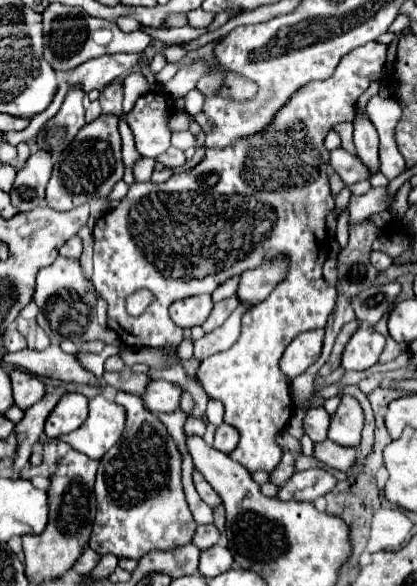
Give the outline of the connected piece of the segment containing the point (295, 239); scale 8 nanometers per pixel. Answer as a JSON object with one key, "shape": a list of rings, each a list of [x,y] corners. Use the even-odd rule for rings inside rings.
{"shape":[[[378,41],[366,43],[366,47],[358,47],[356,53],[348,53],[338,63],[330,79],[314,81],[302,87],[278,111],[274,123],[266,131],[254,137],[238,139],[226,149],[206,149],[204,159],[194,169],[176,173],[166,183],[132,183],[128,195],[118,203],[118,207],[104,213],[94,227],[94,275],[90,281],[94,285],[96,297],[108,303],[108,327],[118,327],[112,331],[118,333],[122,343],[128,335],[128,345],[132,347],[178,347],[178,343],[182,343],[183,330],[172,323],[168,307],[172,301],[196,293],[196,257],[180,257],[166,249],[198,249],[198,257],[204,261],[198,267],[198,293],[210,293],[222,285],[224,279],[240,275],[244,269],[258,267],[266,259],[272,259],[280,253],[290,255],[290,275],[286,281],[282,281],[262,303],[244,314],[238,341],[228,351],[204,359],[196,373],[196,379],[208,397],[224,403],[224,423],[234,425],[240,431],[240,443],[230,453],[230,457],[244,465],[250,473],[270,473],[282,459],[282,447],[276,443],[276,437],[290,421],[294,409],[290,379],[278,367],[284,349],[298,333],[324,327],[336,303],[336,289],[326,285],[320,265],[326,261],[326,213],[334,207],[334,199],[328,187],[328,151],[324,149],[324,137],[332,125],[356,119],[358,97],[370,87],[372,81],[380,79],[382,67],[386,63],[386,51],[388,45]],[[142,287],[152,291],[154,301],[140,317],[130,317],[126,315],[124,301],[128,295]]]}

